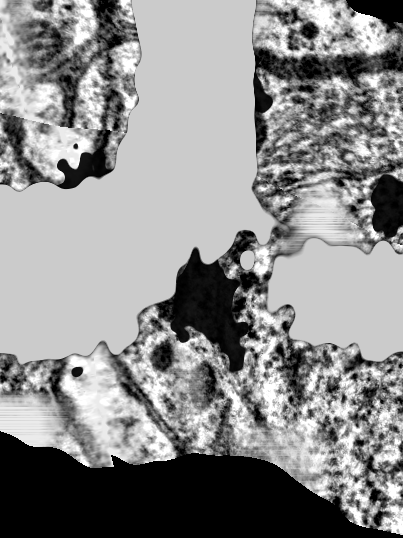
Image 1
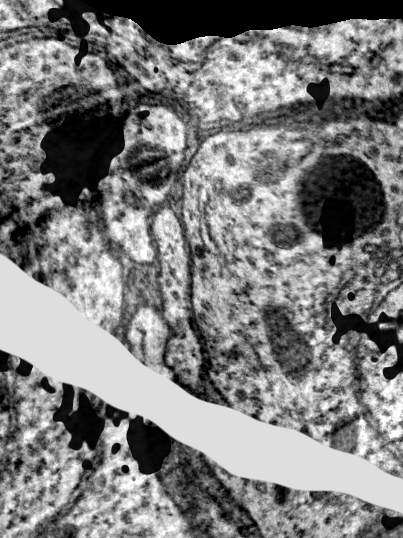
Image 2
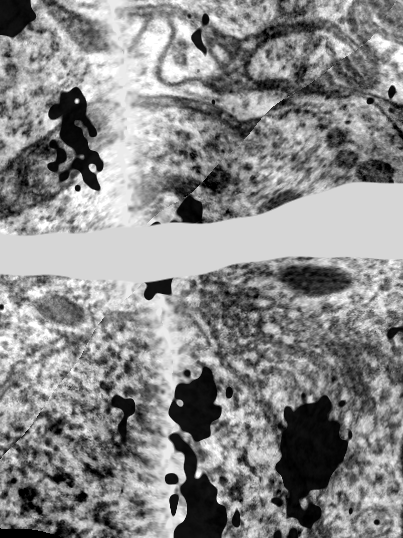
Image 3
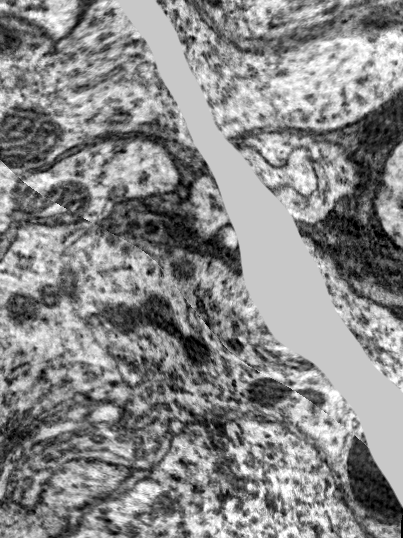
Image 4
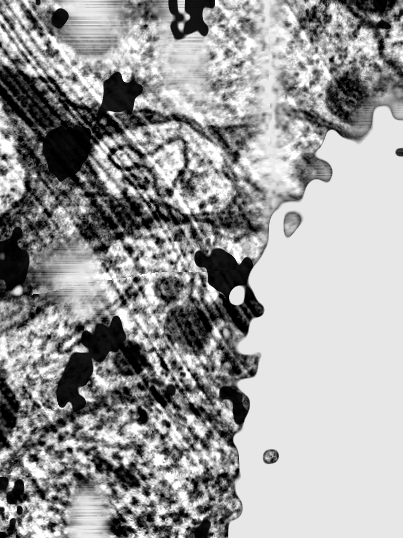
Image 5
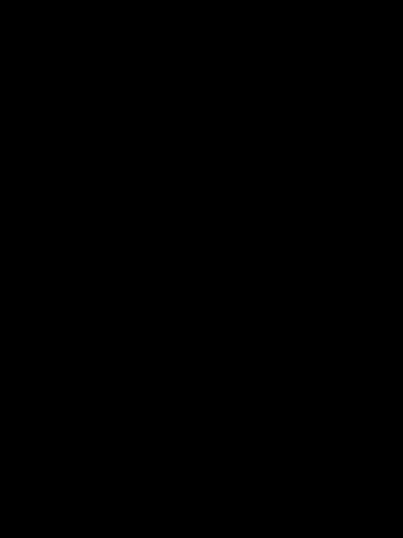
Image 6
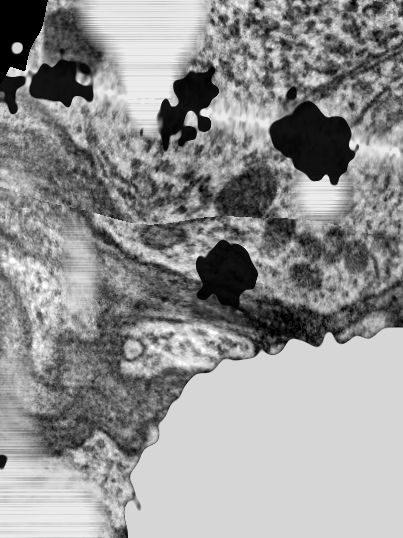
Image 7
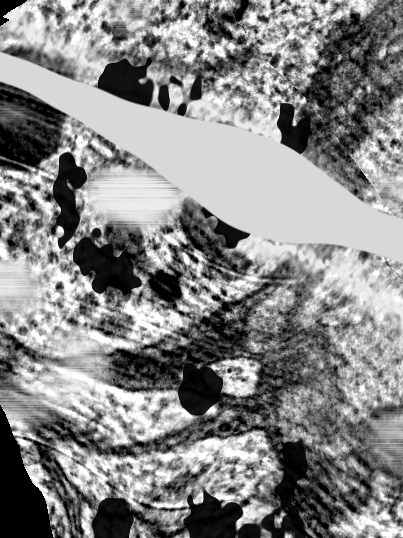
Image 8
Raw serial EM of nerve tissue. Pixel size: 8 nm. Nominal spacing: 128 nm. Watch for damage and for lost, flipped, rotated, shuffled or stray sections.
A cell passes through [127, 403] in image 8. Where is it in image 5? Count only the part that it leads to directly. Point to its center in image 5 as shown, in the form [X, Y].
[298, 157]

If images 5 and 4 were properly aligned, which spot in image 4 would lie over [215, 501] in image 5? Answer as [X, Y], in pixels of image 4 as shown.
[198, 515]

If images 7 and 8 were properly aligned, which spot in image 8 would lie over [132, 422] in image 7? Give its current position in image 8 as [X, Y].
[334, 447]

